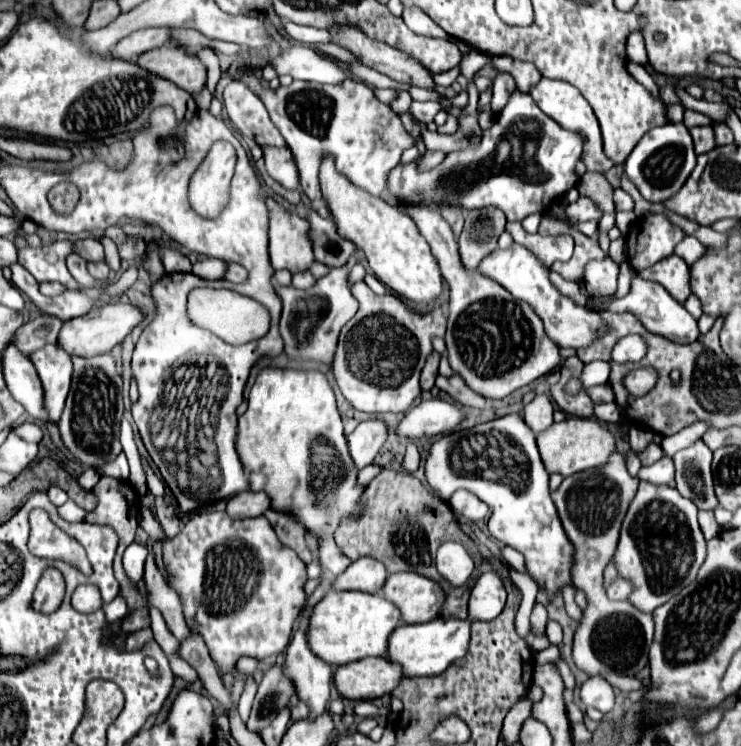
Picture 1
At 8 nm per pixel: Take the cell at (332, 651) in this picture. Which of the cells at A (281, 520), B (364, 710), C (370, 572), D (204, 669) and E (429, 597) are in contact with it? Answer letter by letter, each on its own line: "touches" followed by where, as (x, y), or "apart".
A: apart
B: apart
C: touches (355, 590)
D: apart
E: touches (393, 605)

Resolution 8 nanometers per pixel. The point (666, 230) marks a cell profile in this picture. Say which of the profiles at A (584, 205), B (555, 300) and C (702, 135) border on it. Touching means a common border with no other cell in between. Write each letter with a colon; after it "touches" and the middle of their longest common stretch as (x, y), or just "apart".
A: apart
B: apart
C: apart

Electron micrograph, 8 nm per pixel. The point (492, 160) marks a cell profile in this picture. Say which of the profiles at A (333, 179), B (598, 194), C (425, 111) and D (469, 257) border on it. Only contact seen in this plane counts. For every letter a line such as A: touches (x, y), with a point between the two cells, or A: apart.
A: touches (393, 202)
B: touches (580, 179)
C: apart
D: touches (490, 205)

